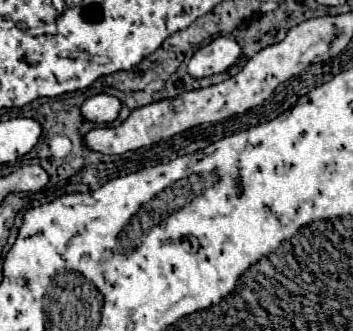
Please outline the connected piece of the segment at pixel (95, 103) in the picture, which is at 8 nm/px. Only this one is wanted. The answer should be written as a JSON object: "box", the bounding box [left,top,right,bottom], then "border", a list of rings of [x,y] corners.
{"box":[82,94,120,124],"border":[[[96,94],[92,98],[88,98],[82,104],[82,114],[86,120],[96,122],[96,124],[108,124],[114,122],[118,118],[120,112],[120,100],[116,96],[110,94]]]}

